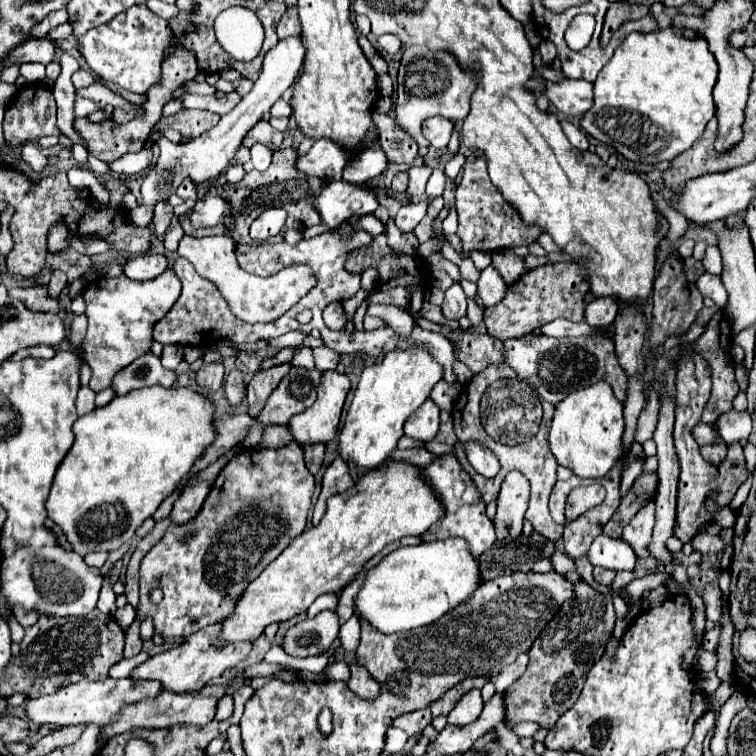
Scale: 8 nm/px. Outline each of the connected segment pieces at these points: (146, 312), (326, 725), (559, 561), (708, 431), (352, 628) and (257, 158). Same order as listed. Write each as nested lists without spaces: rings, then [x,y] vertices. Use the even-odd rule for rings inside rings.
[[[171,267],[165,269],[163,275],[151,281],[131,280],[124,275],[103,278],[94,285],[87,285],[85,299],[85,315],[87,315],[87,335],[81,345],[81,357],[91,367],[93,375],[89,387],[97,393],[111,385],[113,377],[131,365],[137,357],[151,351],[151,331],[153,325],[165,317],[165,313],[173,307],[181,293],[181,281],[177,279]]]
[[[323,708],[318,716],[318,725],[321,733],[328,736],[332,731],[332,713],[328,708]]]
[[[555,551],[551,556],[551,561],[554,566],[554,570],[561,575],[565,575],[568,571],[575,571],[575,562],[560,551]]]
[[[699,423],[695,425],[692,431],[695,441],[699,445],[707,445],[707,443],[713,443],[713,437],[715,437],[715,431],[713,431],[713,425],[705,425],[705,423]]]
[[[351,617],[345,625],[341,625],[339,637],[341,637],[341,647],[343,647],[347,653],[355,653],[355,651],[357,651],[359,639],[361,639],[361,627],[359,627],[357,617]]]
[[[253,145],[251,147],[251,163],[253,163],[253,167],[257,171],[265,171],[267,165],[271,163],[271,155],[273,155],[273,151],[269,147],[265,147],[265,145]]]

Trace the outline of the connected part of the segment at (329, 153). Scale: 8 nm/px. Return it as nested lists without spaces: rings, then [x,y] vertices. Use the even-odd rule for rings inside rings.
[[[319,139],[311,145],[309,153],[297,157],[295,167],[305,175],[313,175],[323,181],[335,181],[341,179],[345,163],[345,151],[339,145]]]

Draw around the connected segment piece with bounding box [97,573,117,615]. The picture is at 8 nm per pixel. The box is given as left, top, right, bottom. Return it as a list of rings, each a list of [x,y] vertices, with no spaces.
[[[109,573],[105,575],[105,583],[101,587],[101,597],[99,597],[99,603],[97,603],[97,609],[105,615],[113,615],[117,611],[115,607],[115,593],[111,589],[111,583],[109,583]]]

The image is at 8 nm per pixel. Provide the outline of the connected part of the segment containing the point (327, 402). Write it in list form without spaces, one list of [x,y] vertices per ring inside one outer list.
[[[337,371],[323,373],[319,397],[311,409],[289,419],[289,431],[301,445],[327,445],[339,427],[345,397],[349,393],[349,379]]]

